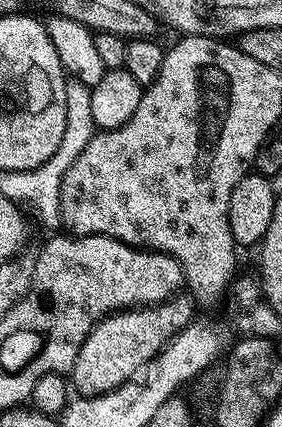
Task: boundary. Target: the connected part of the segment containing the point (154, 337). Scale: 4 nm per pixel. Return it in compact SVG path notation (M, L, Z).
M176 294L159 304L112 312L103 317L85 338L75 365L71 367L69 380L74 391L76 388L79 396L100 396L142 373L145 362L155 357L185 325L196 319L195 308L196 301L190 295Z

